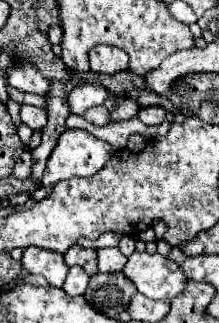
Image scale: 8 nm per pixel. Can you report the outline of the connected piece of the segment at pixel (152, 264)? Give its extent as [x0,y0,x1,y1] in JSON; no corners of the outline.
[124,252,188,300]

